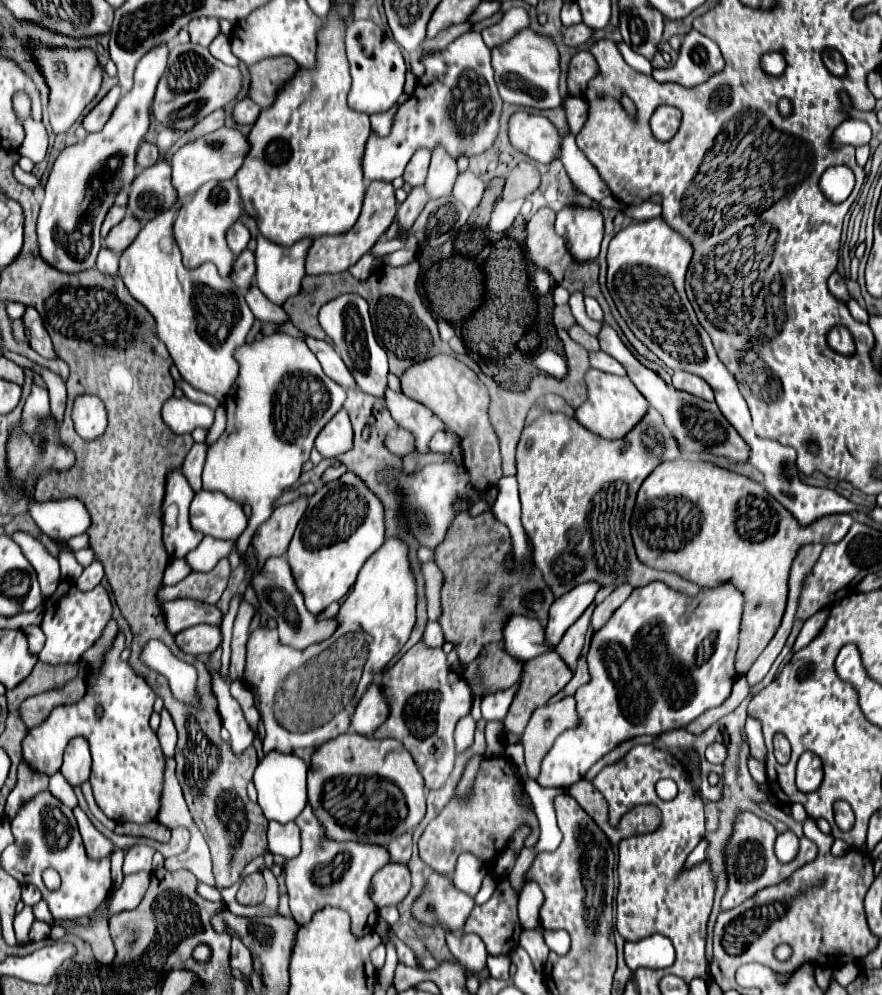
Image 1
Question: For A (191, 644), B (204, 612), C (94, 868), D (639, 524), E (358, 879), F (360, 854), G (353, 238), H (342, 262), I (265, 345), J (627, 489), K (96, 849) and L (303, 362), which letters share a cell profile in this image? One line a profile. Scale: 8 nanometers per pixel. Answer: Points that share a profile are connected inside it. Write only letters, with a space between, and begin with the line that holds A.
A
B
C
D
E F
G H
I L
J
K

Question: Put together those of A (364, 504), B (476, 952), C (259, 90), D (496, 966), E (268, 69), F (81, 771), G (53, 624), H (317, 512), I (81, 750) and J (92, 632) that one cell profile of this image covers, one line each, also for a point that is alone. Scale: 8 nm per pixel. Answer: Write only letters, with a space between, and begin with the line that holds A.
A H
B
C E
D
F I
G J

